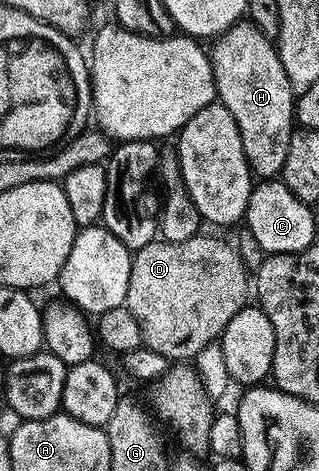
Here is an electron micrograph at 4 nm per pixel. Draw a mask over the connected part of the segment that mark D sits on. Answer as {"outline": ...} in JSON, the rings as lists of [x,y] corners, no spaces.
{"outline":[[[199,235],[183,241],[155,239],[133,254],[125,306],[136,315],[136,323],[140,323],[143,345],[160,351],[167,362],[182,363],[196,358],[202,349],[221,336],[232,315],[246,304],[246,265],[241,255],[218,237]]]}

